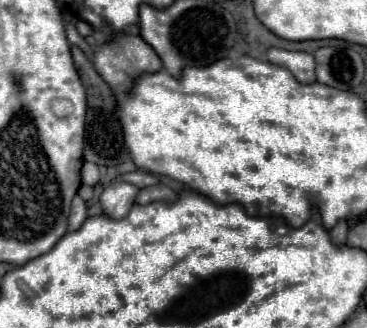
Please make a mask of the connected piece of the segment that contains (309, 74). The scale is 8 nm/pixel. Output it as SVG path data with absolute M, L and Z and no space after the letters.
M271 47L265 51L265 59L275 65L287 67L299 83L315 83L315 59L311 53L285 51L285 49Z

